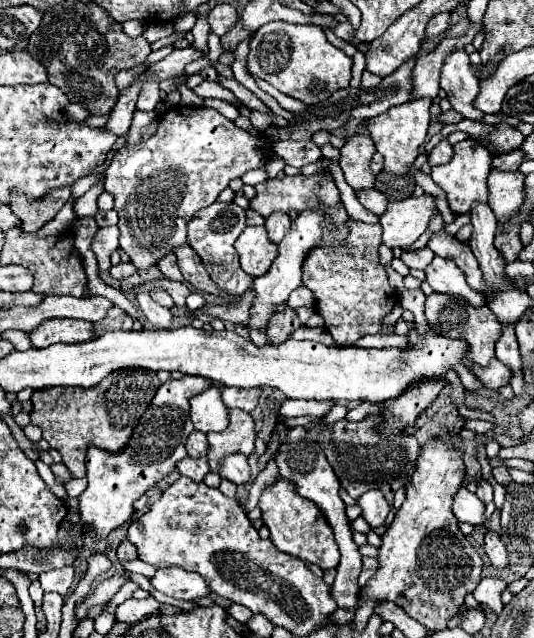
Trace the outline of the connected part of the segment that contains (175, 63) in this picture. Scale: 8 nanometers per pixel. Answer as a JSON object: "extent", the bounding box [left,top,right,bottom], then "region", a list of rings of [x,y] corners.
{"extent":[148,47,206,81],"region":[[[186,47],[186,49],[174,49],[168,57],[164,57],[162,61],[150,65],[148,69],[158,77],[158,81],[164,81],[164,79],[174,79],[178,75],[184,73],[184,67],[194,61],[194,59],[202,59],[206,57],[204,51],[196,49],[196,47]]]}

